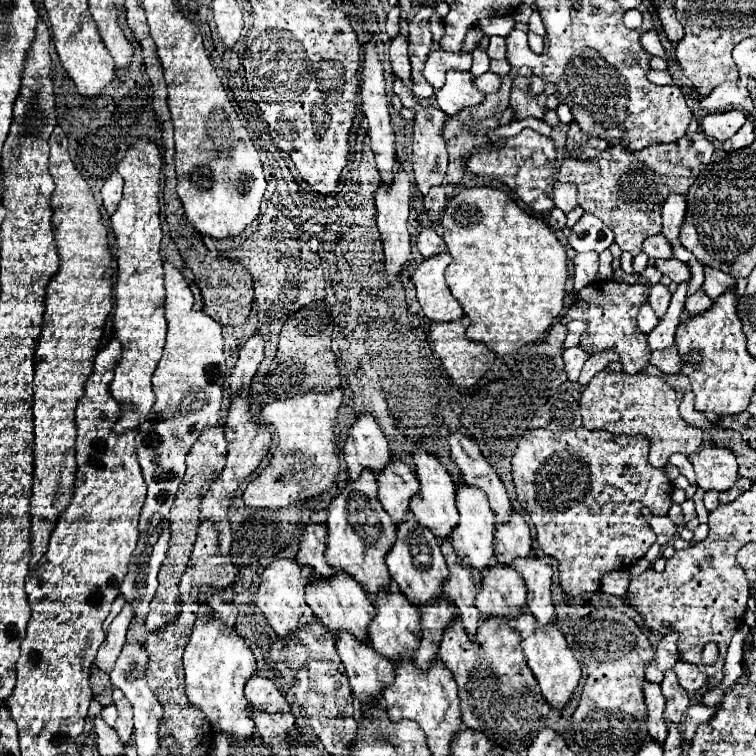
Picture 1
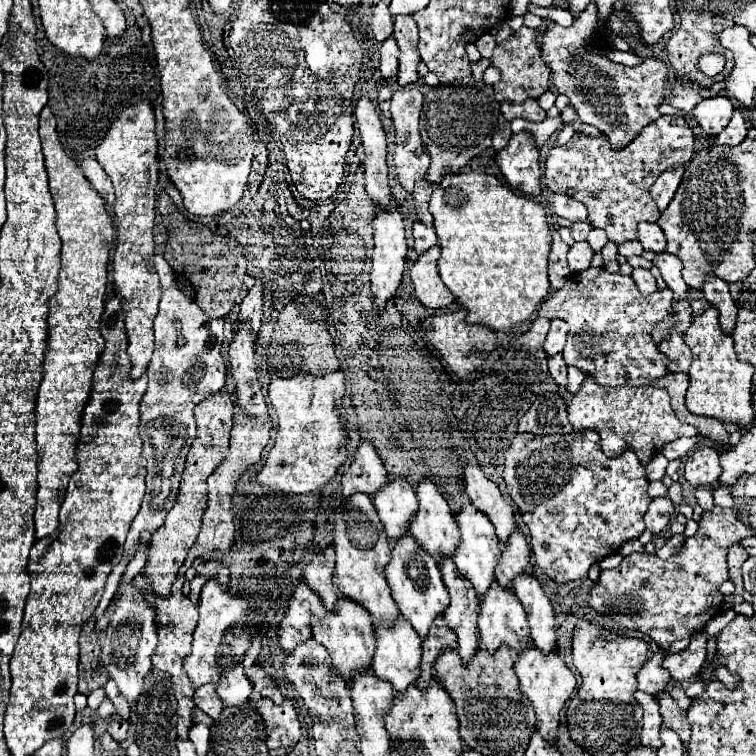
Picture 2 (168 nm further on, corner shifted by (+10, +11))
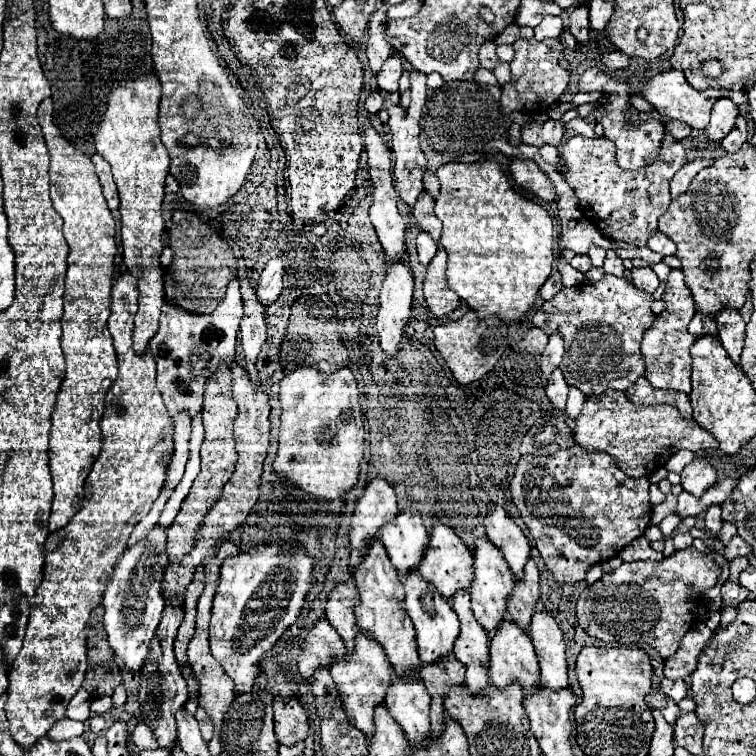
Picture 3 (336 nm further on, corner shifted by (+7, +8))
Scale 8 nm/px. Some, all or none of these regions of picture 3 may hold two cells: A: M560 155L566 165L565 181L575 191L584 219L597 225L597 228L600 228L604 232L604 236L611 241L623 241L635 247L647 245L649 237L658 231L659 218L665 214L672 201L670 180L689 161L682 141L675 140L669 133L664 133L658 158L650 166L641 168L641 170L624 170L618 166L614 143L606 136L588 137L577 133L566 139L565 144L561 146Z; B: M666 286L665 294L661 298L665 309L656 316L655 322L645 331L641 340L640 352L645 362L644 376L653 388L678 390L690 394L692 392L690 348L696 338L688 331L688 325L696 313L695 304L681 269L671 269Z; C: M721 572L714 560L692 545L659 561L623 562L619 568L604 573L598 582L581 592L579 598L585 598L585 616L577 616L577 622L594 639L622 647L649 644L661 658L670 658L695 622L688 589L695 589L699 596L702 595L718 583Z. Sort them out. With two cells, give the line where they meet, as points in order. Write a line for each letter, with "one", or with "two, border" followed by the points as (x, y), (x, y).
A: one
B: one
C: one

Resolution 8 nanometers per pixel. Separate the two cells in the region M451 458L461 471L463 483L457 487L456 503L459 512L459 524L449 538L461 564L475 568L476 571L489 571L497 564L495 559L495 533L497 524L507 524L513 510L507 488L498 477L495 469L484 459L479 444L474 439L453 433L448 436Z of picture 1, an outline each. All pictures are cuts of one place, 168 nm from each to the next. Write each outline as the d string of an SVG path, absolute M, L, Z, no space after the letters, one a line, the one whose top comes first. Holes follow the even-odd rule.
M453 433L448 436L451 458L461 471L463 483L485 492L496 524L507 524L513 510L507 488L495 469L484 459L479 444L474 439Z
M462 483L457 487L456 503L459 512L459 524L449 540L451 540L458 558L461 559L461 564L475 568L476 571L483 574L483 572L489 571L491 566L497 564L494 552L497 524L494 513L489 506L488 497L484 491Z

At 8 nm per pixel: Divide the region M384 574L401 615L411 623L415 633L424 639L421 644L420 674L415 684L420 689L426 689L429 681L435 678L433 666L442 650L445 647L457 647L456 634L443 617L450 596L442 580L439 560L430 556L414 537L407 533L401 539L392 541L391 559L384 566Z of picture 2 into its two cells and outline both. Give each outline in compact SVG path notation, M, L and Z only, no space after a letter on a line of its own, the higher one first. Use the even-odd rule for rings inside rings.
M407 533L401 539L392 541L391 559L384 566L384 574L401 615L411 623L415 633L423 639L426 638L434 619L443 616L450 601L448 590L442 580L439 560L430 556L414 537Z
M437 616L421 644L420 674L415 682L420 689L426 689L429 681L435 678L434 662L445 647L457 647L456 634L446 624L445 617Z

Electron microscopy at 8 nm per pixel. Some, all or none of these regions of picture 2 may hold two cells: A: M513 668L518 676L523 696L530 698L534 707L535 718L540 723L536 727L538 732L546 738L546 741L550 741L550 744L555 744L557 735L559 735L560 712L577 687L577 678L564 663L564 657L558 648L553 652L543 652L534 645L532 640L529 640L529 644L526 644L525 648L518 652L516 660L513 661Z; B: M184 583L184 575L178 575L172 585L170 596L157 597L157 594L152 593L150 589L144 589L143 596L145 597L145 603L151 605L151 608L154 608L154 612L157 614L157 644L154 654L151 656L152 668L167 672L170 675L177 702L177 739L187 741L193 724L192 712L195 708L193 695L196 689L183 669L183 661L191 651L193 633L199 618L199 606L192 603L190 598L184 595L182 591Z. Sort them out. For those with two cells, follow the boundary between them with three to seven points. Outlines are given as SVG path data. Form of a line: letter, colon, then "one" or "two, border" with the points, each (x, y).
A: one
B: one

